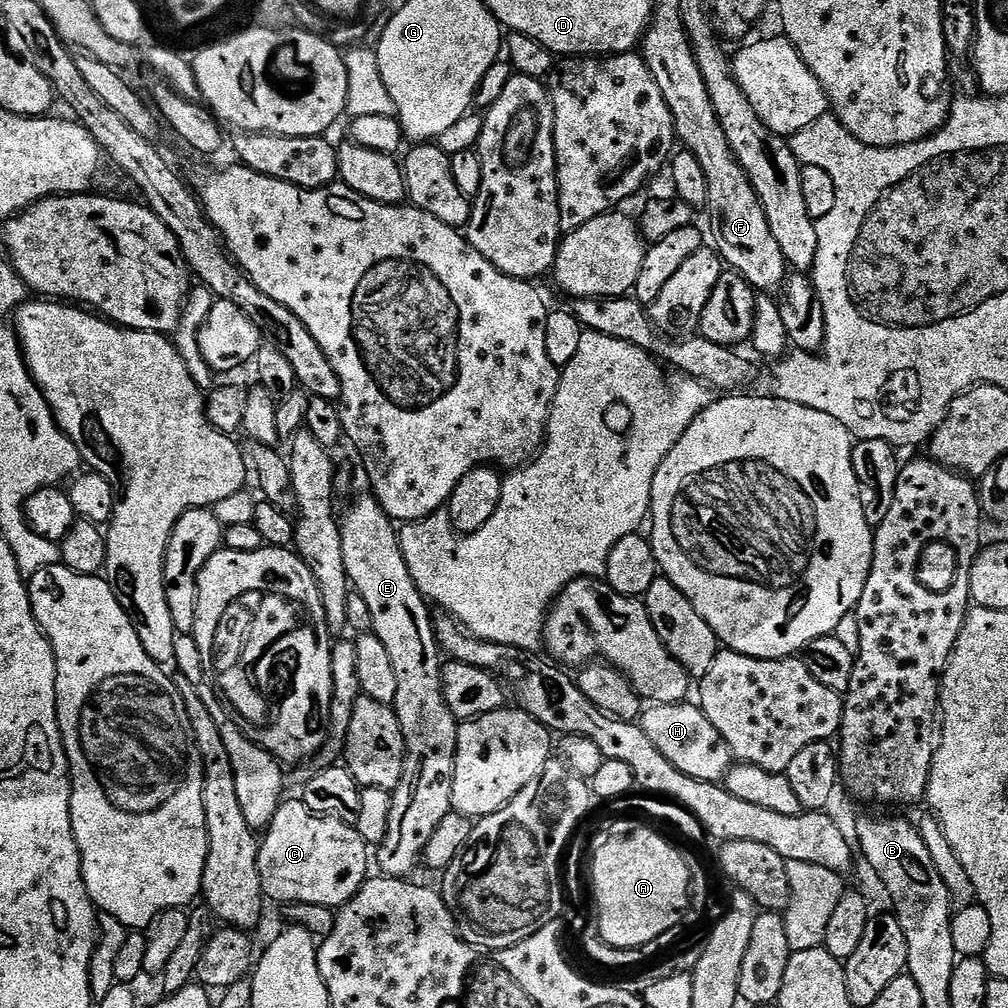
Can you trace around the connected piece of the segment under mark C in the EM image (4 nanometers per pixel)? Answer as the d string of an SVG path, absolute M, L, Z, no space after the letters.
M299 798L287 800L285 799L281 803L280 809L274 814L272 821L268 823L267 829L259 841L257 872L260 875L263 895L267 899L269 896L270 899L277 900L281 906L313 904L319 908L339 910L363 886L369 875L369 845L365 844L353 825L343 824L334 818L316 816Z

